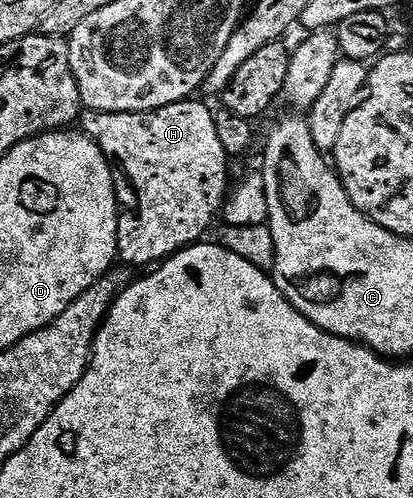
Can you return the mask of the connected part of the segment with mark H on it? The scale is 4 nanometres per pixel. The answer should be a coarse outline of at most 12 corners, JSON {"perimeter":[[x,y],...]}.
{"perimeter":[[198,98],[81,113],[114,169],[121,263],[199,243],[228,157]]}

